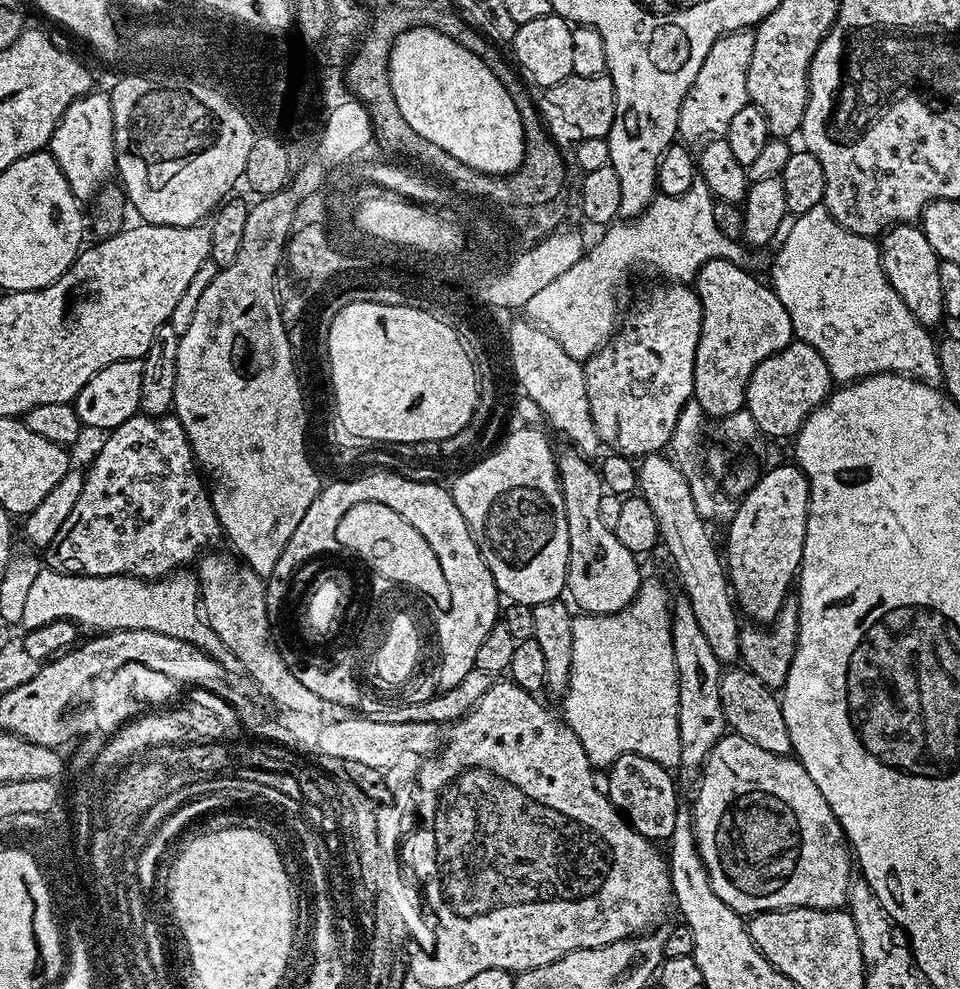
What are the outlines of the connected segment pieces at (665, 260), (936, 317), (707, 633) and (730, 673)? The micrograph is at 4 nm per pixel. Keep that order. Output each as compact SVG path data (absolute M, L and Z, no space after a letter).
M699 178L694 182L694 186L690 186L690 190L686 190L686 194L657 195L652 205L641 216L613 223L605 227L603 232L604 237L593 248L591 245L581 260L574 262L574 266L570 266L566 274L554 278L554 282L549 282L543 290L538 290L538 294L534 294L534 298L530 298L530 302L526 305L527 319L551 334L560 343L562 350L570 354L570 358L581 362L589 360L595 352L607 345L617 331L618 317L621 315L620 287L627 282L628 272L634 271L635 268L653 268L665 276L663 278L665 281L692 282L706 262L711 260L736 262L741 259L739 257L741 245L737 241L728 240L714 223L714 197L706 182Z
M915 223L896 224L883 233L879 246L884 273L890 286L898 290L898 298L902 298L902 302L906 303L916 321L924 327L934 328L934 325L944 318L942 282L938 279L941 259L934 254L934 246L926 242L926 234Z
M651 455L639 461L638 488L644 501L654 510L662 548L668 551L668 556L680 575L683 595L688 597L690 606L694 606L694 618L698 618L698 626L702 626L702 635L706 642L710 642L714 658L718 658L721 665L732 666L740 660L742 620L738 615L738 605L730 587L726 564L722 559L721 549L720 552L716 549L716 544L708 533L709 525L696 509L688 477L675 459L668 457L667 460L665 456Z
M732 666L720 674L722 710L726 714L729 729L735 735L770 750L775 756L787 756L792 752L790 730L786 730L786 718L782 714L777 693L767 688L760 679L743 666Z

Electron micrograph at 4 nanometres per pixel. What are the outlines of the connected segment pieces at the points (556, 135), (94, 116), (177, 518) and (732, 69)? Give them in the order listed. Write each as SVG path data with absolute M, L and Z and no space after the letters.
M575 74L563 80L561 84L555 84L543 89L538 96L538 111L544 127L552 135L552 139L561 146L574 146L578 142L586 142L586 138L607 137L610 126L614 122L614 110L616 109L616 95L612 79L607 76L577 76Z
M93 90L70 102L54 130L50 151L76 199L84 202L87 196L95 197L116 172L111 95L107 91Z
M137 414L131 416L126 422L115 425L109 432L112 433L105 438L100 453L93 458L92 465L84 472L84 485L78 503L74 505L74 510L70 510L66 522L58 526L58 534L54 534L48 547L43 549L43 563L53 572L68 572L71 576L139 576L141 580L159 580L165 576L171 576L173 572L188 566L192 559L193 563L201 554L219 545L216 543L222 540L222 529L218 522L218 514L212 505L212 493L200 471L199 464L196 463L196 455L186 438L186 430L180 419L174 414L157 417Z
M752 30L727 32L710 46L710 54L706 54L706 62L702 62L702 70L698 70L698 78L694 78L682 102L678 132L685 141L719 137L730 126L730 118L750 102L746 74L750 70L750 54L754 54L755 37Z

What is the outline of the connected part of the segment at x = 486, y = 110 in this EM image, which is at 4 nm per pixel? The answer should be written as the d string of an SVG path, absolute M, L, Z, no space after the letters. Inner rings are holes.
M411 26L394 42L393 49L390 50L389 54L388 70L390 86L393 87L398 110L402 110L402 118L406 118L406 122L410 122L410 126L414 126L414 130L418 130L418 134L422 134L422 138L434 142L434 146L446 150L446 154L458 158L460 164L470 166L476 172L484 172L488 176L506 176L520 171L520 164L524 160L524 127L522 126L522 118L520 117L518 106L514 106L514 98L510 98L508 88L502 86L500 76L497 73L492 73L495 72L493 65L482 62L482 58L478 58L478 54L466 50L464 46L460 46L458 42L446 34L442 34L436 28Z

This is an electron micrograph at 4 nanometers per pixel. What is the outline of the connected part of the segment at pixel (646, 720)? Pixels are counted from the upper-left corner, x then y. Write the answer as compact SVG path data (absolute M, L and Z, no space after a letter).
M645 579L631 604L621 612L594 616L576 614L574 630L574 662L570 662L568 690L563 693L565 724L578 734L589 764L604 770L622 754L642 754L669 770L680 768L678 742L678 674L672 645L672 610L670 595L656 580Z

